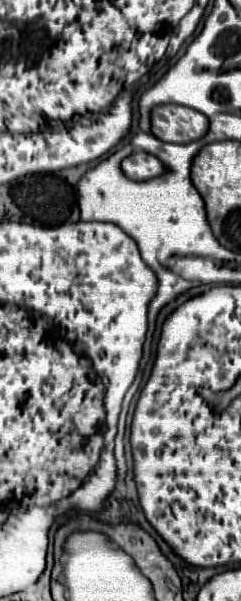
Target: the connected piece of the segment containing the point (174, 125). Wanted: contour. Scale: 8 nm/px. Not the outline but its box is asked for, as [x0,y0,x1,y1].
[151,105,209,143]

